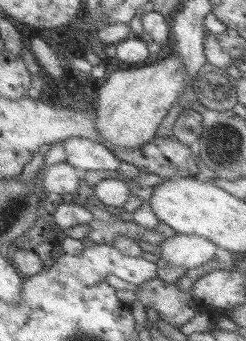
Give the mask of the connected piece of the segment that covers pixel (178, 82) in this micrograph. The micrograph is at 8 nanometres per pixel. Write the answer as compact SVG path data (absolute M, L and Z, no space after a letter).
M174 53L144 67L117 69L106 76L105 82L96 90L98 100L91 104L90 109L96 116L93 120L96 132L113 148L138 148L155 137L160 120L177 103L184 88L184 69Z

